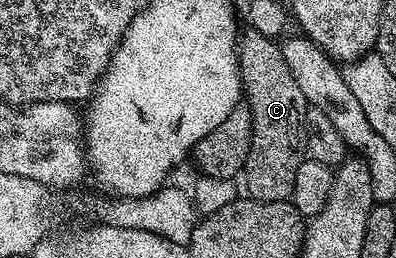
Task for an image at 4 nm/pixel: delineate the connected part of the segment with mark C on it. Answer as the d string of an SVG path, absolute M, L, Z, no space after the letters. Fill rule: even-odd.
M246 26L241 29L238 38L238 73L242 79L244 100L252 114L252 146L244 169L246 176L245 195L252 200L276 202L290 200L292 186L296 182L296 170L304 159L304 117L307 110L306 99L288 70L288 62L277 39L260 34L255 28Z

